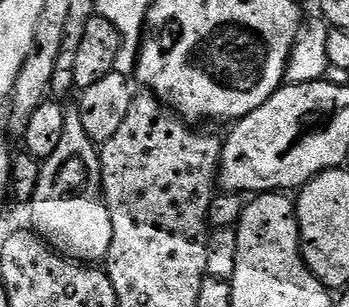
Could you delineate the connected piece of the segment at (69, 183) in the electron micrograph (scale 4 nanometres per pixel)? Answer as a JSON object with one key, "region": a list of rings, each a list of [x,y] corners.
{"region":[[[79,111],[65,115],[62,142],[58,142],[58,150],[43,161],[30,207],[31,227],[49,248],[73,262],[83,262],[88,266],[107,261],[114,226],[104,201],[100,154],[86,130],[82,130]]]}

